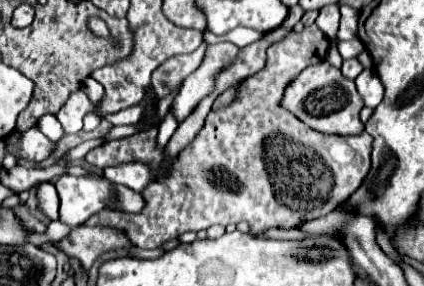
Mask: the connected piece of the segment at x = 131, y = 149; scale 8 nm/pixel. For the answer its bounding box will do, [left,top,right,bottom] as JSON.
[85,25,373,249]

